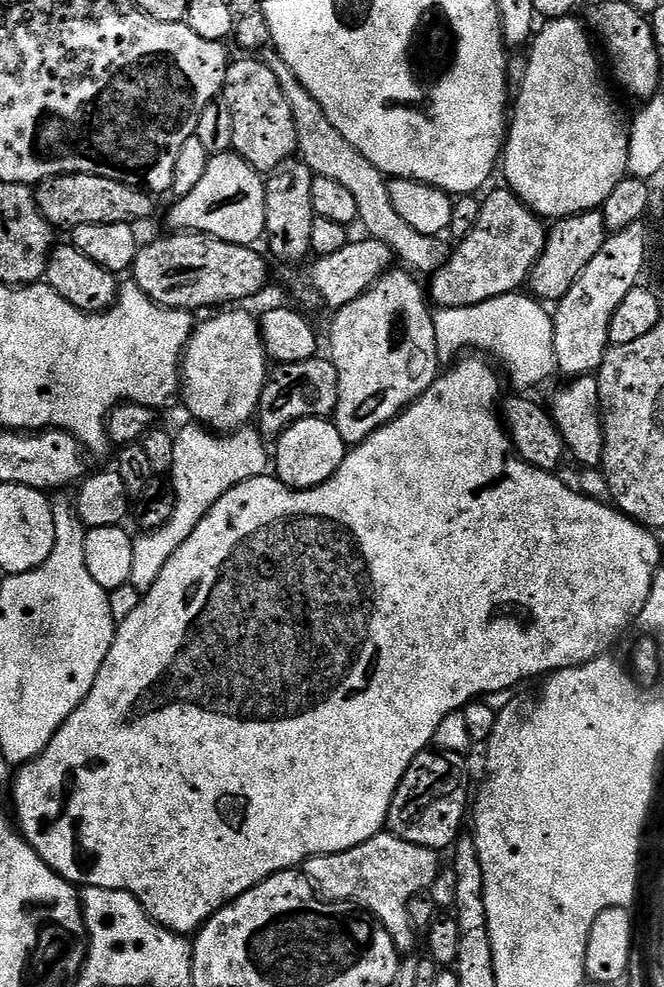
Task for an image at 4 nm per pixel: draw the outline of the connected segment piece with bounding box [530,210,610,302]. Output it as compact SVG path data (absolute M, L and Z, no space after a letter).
M603 211L580 212L576 216L566 216L551 225L548 241L530 277L530 292L541 302L558 302L578 282L582 270L590 266L590 258L602 250L610 233L604 221Z

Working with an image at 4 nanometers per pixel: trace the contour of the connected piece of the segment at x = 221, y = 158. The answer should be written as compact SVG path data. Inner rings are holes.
M235 151L223 152L211 157L206 166L206 174L202 174L202 182L190 190L190 194L179 197L176 205L168 212L169 229L181 232L198 232L202 236L213 236L231 244L255 245L256 239L264 236L264 223L266 222L266 194L264 193L265 181L261 173L251 168Z

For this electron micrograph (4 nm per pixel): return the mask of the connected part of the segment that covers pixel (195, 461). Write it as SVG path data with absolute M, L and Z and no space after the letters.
M195 422L175 433L174 464L170 473L172 489L176 491L174 518L160 528L145 531L144 536L137 535L133 539L134 570L132 571L131 587L143 594L158 582L158 574L162 574L162 566L170 562L174 550L194 534L198 522L206 518L208 511L234 486L246 482L250 478L265 475L270 468L270 448L265 437L255 427L245 426L236 432L217 434Z

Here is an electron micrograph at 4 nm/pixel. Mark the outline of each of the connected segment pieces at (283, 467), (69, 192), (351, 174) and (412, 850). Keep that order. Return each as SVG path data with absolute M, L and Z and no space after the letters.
M315 416L294 422L274 444L274 472L287 488L303 490L325 484L342 466L346 445L331 419Z
M70 174L69 176L53 176L51 180L44 180L35 185L36 205L38 210L46 218L46 222L51 224L53 229L71 230L78 226L91 226L98 222L122 222L133 226L140 226L143 220L148 220L155 210L156 204L151 195L139 186L114 182L110 178L98 178L94 174Z
M268 50L263 53L262 59L268 64L270 70L274 70L274 78L278 78L278 86L282 86L282 94L286 94L286 102L290 102L290 114L294 114L294 126L298 130L298 149L299 159L306 166L310 166L313 177L321 176L330 182L338 182L338 186L346 186L358 202L358 212L360 214L359 223L364 224L364 228L369 237L385 244L397 261L400 260L405 269L413 273L431 274L437 272L447 261L450 255L450 248L443 244L443 239L418 234L414 226L410 226L402 218L398 218L398 210L394 210L394 202L390 202L390 190L388 180L383 172L370 162L370 158L358 154L338 130L334 130L334 122L326 118L322 106L310 98L310 90L294 78L294 70L286 66L286 62L275 50Z
M385 830L345 852L313 856L304 861L302 871L323 899L347 902L374 916L390 934L396 952L408 956L412 954L418 936L408 913L410 898L431 889L436 875L442 871L440 856L441 853L435 848L406 842Z

